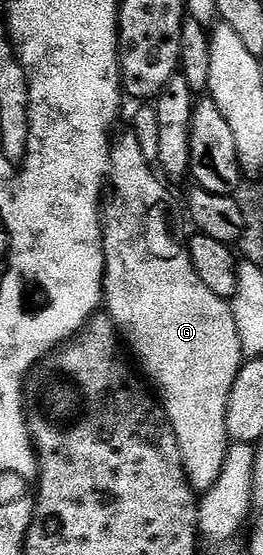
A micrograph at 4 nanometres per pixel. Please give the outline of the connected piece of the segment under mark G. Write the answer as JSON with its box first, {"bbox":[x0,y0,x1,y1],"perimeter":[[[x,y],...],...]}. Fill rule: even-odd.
{"bbox":[101,130,245,494],"perimeter":[[[127,130],[120,140],[118,137],[112,143],[109,195],[101,208],[103,254],[107,258],[103,271],[103,298],[106,315],[114,322],[122,343],[131,347],[130,355],[133,360],[135,355],[134,363],[137,368],[139,363],[140,368],[138,371],[153,389],[163,413],[167,415],[181,450],[181,462],[188,482],[196,493],[204,494],[217,482],[222,466],[225,465],[229,447],[229,390],[233,390],[233,382],[245,363],[245,357],[230,303],[217,298],[217,294],[213,294],[213,290],[209,290],[209,286],[197,278],[190,251],[184,245],[183,248],[179,245],[178,238],[167,225],[167,212],[163,209],[163,199],[167,196],[166,186],[145,158],[134,130]]]}

